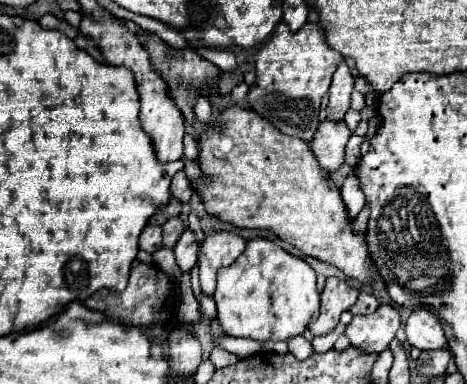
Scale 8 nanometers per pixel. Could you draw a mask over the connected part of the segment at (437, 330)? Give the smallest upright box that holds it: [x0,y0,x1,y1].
[407,309,449,349]

